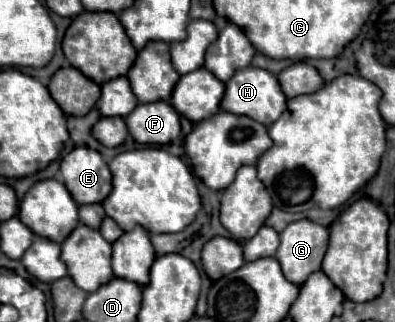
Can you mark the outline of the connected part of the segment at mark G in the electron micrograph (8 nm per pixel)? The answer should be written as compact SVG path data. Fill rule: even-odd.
M301 219L287 225L281 233L281 245L275 255L285 279L303 285L311 273L319 271L327 251L327 241L329 231L319 223Z

